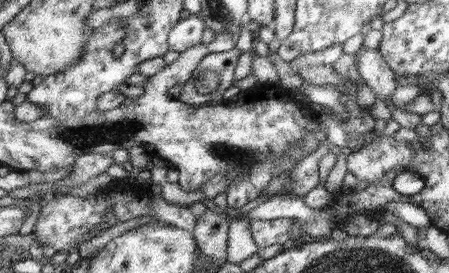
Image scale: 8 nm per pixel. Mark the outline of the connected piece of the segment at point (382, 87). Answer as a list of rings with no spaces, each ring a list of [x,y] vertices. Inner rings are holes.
[[[379,49],[363,50],[360,53],[357,63],[359,76],[376,93],[376,97],[389,107],[392,104],[392,93],[396,88],[395,73],[387,65]]]

